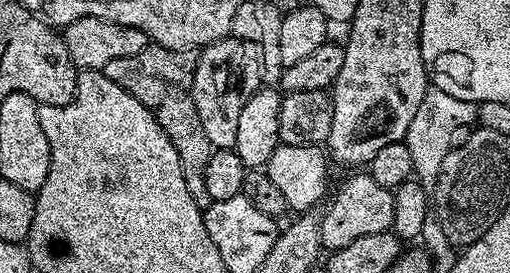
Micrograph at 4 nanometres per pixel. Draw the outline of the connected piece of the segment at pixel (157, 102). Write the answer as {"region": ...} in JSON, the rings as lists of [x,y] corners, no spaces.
{"region":[[[149,44],[137,56],[124,56],[122,60],[113,60],[102,68],[103,74],[113,80],[113,84],[121,84],[125,92],[129,92],[161,124],[165,136],[173,140],[173,148],[177,148],[177,156],[181,156],[181,168],[185,176],[185,184],[193,196],[193,200],[201,208],[211,205],[209,192],[205,189],[205,164],[209,164],[209,156],[213,147],[209,144],[209,136],[205,136],[205,128],[201,128],[201,116],[197,116],[197,104],[191,99],[193,76],[197,68],[198,53],[194,50],[170,50],[164,46]]]}

